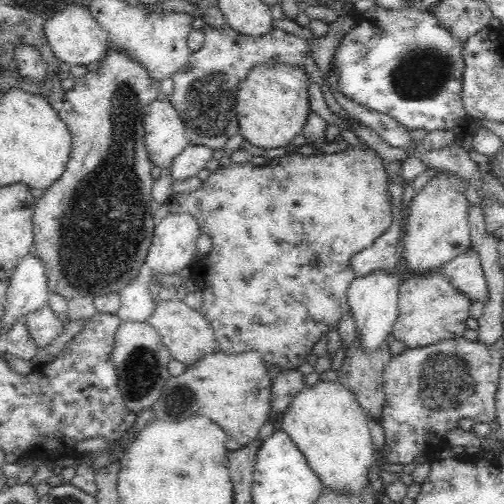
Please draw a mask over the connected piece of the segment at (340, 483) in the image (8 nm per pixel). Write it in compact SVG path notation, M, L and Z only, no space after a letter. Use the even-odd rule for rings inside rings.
M320 382L316 388L304 386L296 400L292 400L283 412L282 428L305 456L323 489L354 496L368 486L368 475L374 469L375 448L365 412L345 385Z

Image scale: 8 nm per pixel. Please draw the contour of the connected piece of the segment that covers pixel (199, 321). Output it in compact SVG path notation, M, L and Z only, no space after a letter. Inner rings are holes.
M182 300L157 301L149 324L159 333L160 339L169 350L172 360L186 368L196 364L204 356L219 352L214 330L199 311L188 308Z

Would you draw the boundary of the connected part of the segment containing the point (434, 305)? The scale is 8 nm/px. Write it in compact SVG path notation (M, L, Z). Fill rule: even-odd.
M426 274L428 278L410 278L398 286L398 318L392 329L391 338L404 344L405 349L420 349L436 345L442 340L456 340L466 330L471 304L461 292L449 284L442 274Z

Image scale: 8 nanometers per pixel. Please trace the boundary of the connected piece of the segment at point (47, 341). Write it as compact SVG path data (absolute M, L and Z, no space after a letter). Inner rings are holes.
M48 305L31 313L26 319L26 331L36 349L48 347L63 332L64 325L54 317Z

